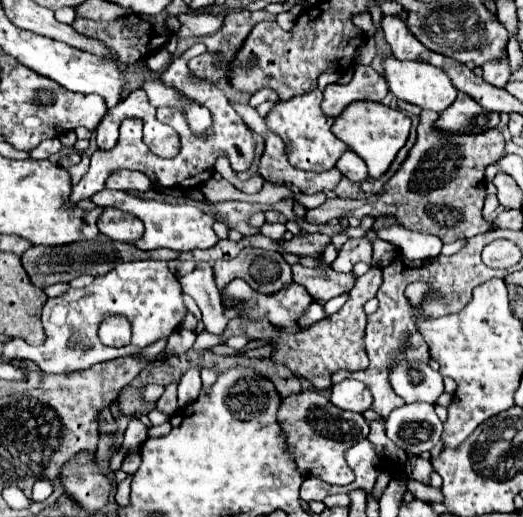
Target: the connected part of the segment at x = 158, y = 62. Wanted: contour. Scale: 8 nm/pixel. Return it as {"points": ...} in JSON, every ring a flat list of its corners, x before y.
{"points":[[165,47,160,48,159,50,155,50,148,58,147,58,147,66,152,71,158,71,164,67,167,67,171,61,171,55]]}

